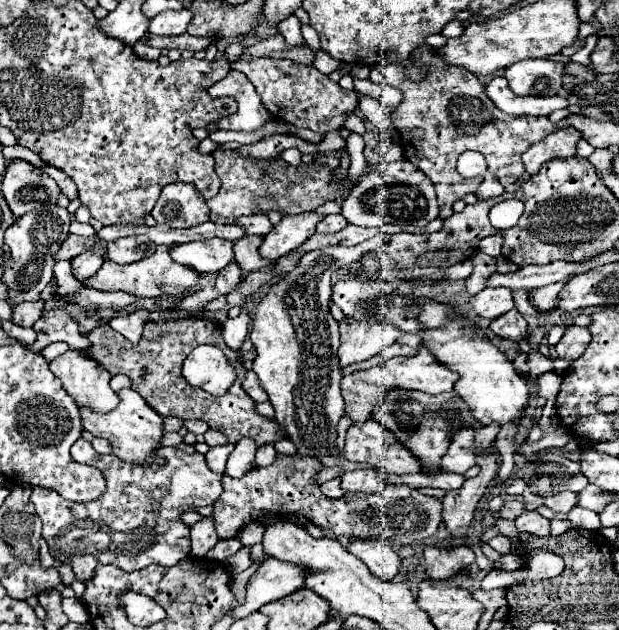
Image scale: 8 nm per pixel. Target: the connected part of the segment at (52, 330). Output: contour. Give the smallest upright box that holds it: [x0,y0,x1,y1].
[29,303,89,353]

